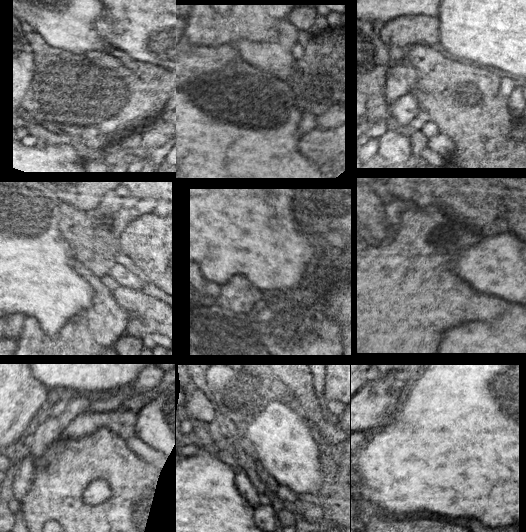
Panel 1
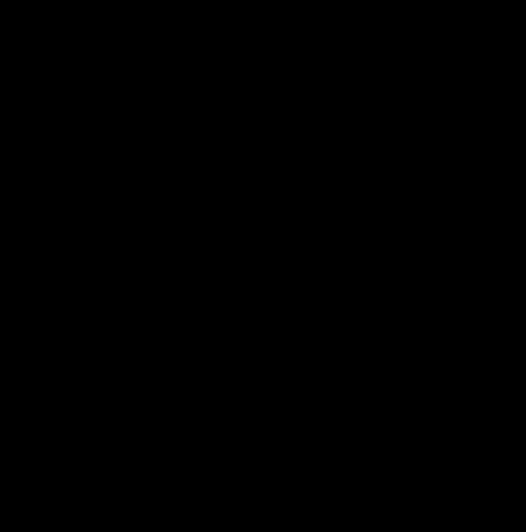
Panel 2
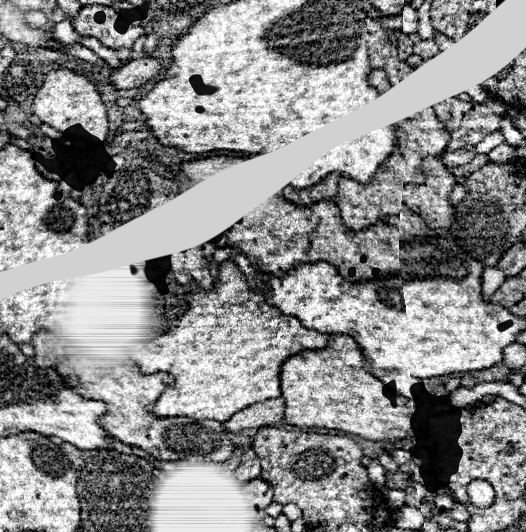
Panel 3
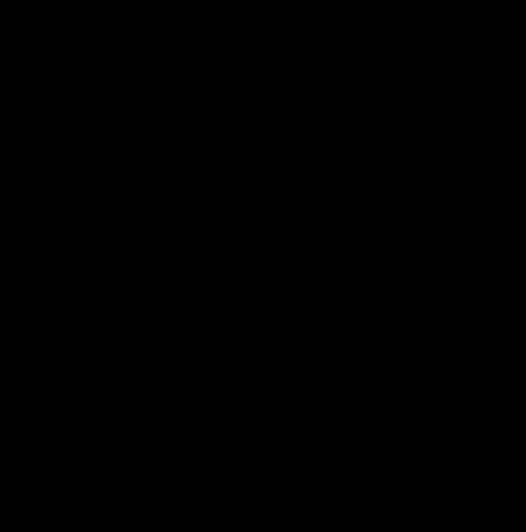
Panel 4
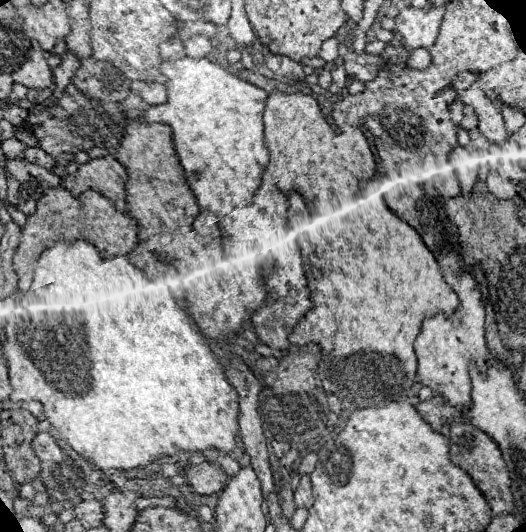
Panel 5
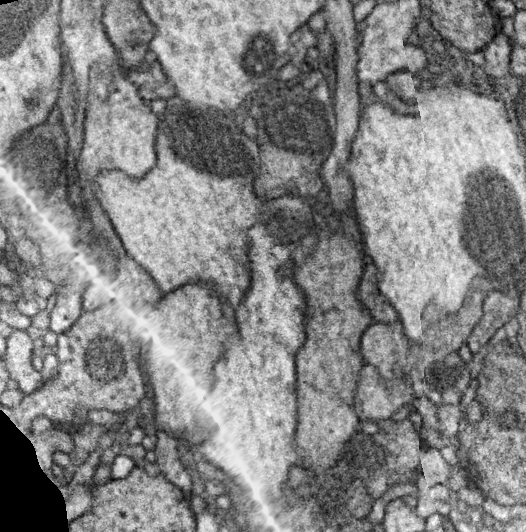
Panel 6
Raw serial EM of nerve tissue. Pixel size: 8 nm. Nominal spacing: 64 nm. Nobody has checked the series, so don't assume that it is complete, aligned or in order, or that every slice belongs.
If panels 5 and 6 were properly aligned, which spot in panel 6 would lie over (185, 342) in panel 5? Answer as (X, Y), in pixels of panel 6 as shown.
(378, 221)

